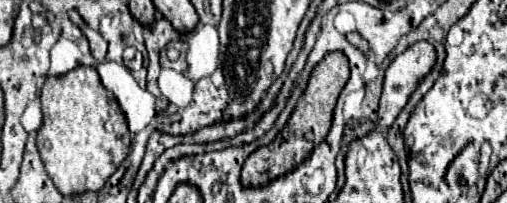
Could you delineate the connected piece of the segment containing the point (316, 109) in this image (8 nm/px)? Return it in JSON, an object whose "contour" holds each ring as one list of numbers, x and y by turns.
{"contour":[[331,51,327,53,313,69,311,79,305,87,305,91,301,93,301,99,295,105,293,115,289,117,289,121,285,123,285,127,281,129,281,133,265,147,259,147,257,151,253,151,241,171,241,181,243,185,249,187,257,187,257,185,267,185,269,181,273,181,275,177,291,171,297,163,301,163,303,159,309,157,309,153,313,151,313,147,317,143,321,143,325,139,325,135,331,129,331,117,333,117,333,109,337,103,337,97,341,93,341,89,345,87,345,83,349,81,349,61,341,51]]}

